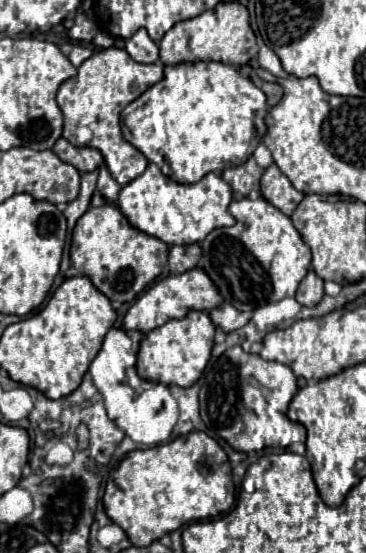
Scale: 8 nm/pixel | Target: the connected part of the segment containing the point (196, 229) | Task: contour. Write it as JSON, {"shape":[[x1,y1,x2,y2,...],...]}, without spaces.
{"shape":[[149,163,143,175,127,183,119,191,119,209,139,231,153,235,167,245,189,245,199,243,217,227,227,227,235,223,235,217,227,211,233,199,231,187,215,173,207,173,201,181,181,185,171,181,161,173,155,163]]}

